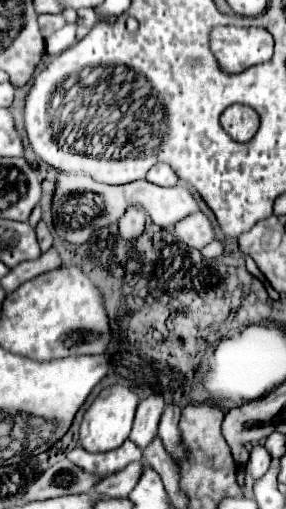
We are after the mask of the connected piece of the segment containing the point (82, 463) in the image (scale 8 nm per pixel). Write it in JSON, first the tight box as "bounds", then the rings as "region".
{"bounds":[68,440,142,480],"region":[[[126,440],[116,450],[100,452],[100,454],[84,452],[80,446],[76,446],[72,452],[68,452],[68,460],[72,464],[82,468],[86,474],[98,476],[98,480],[104,480],[110,474],[116,474],[118,470],[126,468],[130,462],[140,460],[140,458],[142,458],[142,450],[134,442],[130,442],[130,440]]]}

